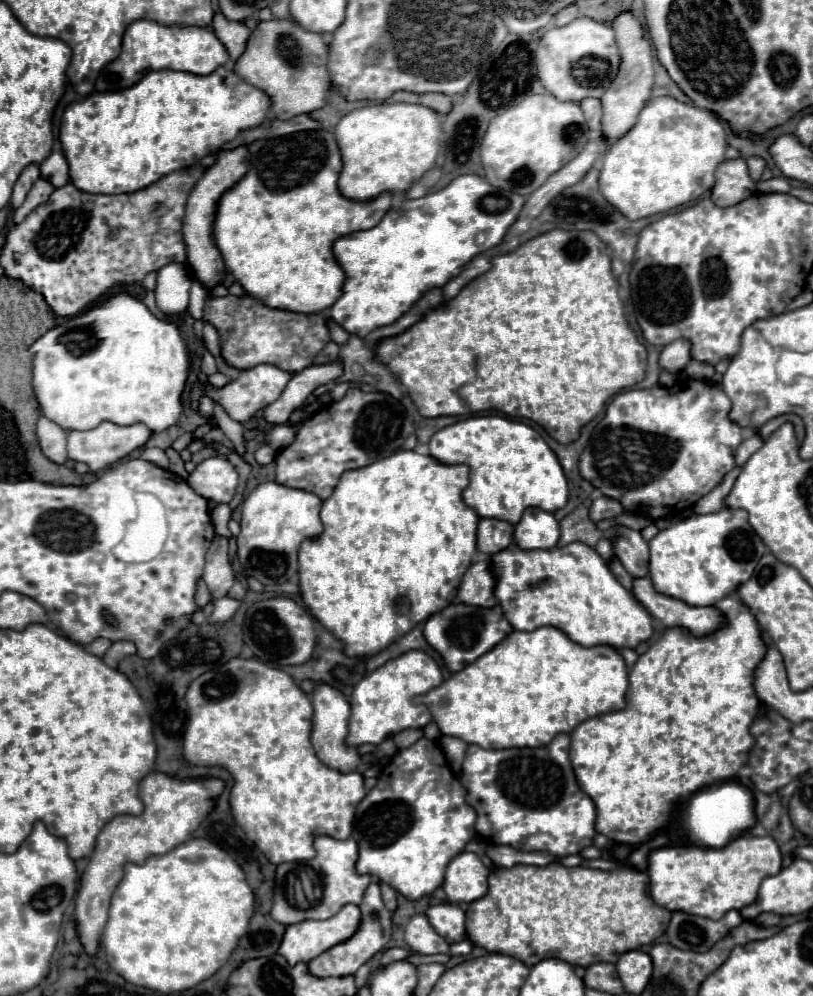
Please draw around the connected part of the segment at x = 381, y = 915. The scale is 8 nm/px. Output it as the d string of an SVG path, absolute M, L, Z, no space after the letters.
M376 879L368 885L368 889L364 893L364 899L360 903L360 911L362 911L362 921L360 921L360 927L358 927L356 935L350 937L346 943L340 943L336 947L328 949L326 953L318 955L316 959L312 959L308 963L312 975L316 975L316 977L344 977L344 975L354 975L356 969L362 963L366 963L370 957L374 957L376 953L380 953L386 947L386 943L390 941L390 935L392 935L392 919L390 919L390 911L382 903L380 885L378 885Z

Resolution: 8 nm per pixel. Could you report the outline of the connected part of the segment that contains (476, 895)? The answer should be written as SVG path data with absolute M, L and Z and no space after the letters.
M460 853L456 855L448 869L444 891L450 901L454 903L472 903L486 895L488 891L488 869L480 861L476 853Z

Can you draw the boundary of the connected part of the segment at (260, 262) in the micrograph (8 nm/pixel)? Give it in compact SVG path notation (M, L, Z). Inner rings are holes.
M300 131L264 143L264 147L250 157L248 173L232 187L232 191L222 195L214 223L216 247L220 251L222 245L220 255L226 263L226 269L230 269L246 293L258 297L264 305L296 313L320 313L332 307L342 295L344 271L340 269L338 261L334 261L332 245L336 239L348 233L378 225L378 221L390 209L392 193L380 193L370 201L346 199L336 185L340 169L340 149L332 131Z

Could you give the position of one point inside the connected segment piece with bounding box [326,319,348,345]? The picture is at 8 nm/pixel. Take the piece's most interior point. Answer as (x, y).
(338, 334)

